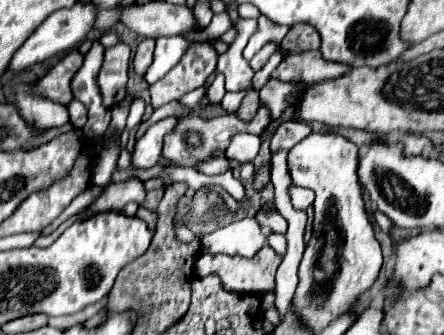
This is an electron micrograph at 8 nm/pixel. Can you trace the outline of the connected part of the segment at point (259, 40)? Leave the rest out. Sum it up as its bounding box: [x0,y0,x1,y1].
[243,16,289,60]

